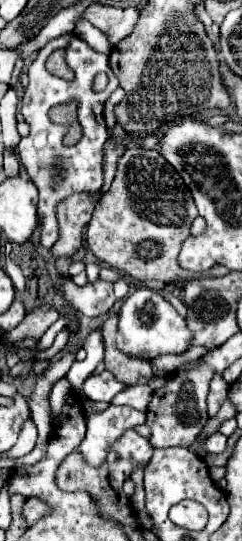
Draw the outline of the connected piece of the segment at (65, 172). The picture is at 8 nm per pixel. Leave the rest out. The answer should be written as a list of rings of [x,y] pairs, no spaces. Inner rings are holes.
[[[72,32],[50,40],[40,50],[36,60],[32,62],[30,70],[28,70],[28,76],[30,76],[30,82],[24,90],[20,112],[30,126],[30,134],[26,138],[22,138],[20,144],[18,144],[18,160],[22,162],[30,180],[36,184],[36,188],[40,192],[40,202],[38,202],[40,246],[50,248],[56,242],[56,236],[58,236],[56,206],[74,192],[100,190],[100,186],[102,186],[102,180],[104,180],[102,178],[102,152],[104,152],[104,142],[108,140],[108,128],[106,128],[106,122],[104,122],[104,116],[102,116],[102,108],[104,108],[104,102],[110,98],[110,94],[116,88],[120,88],[120,82],[118,82],[118,78],[112,76],[108,56],[96,54],[82,38],[78,38]],[[58,48],[66,50],[66,62],[76,74],[76,78],[72,82],[66,82],[58,76],[52,76],[44,66],[46,58]],[[98,72],[106,72],[110,76],[110,82],[108,82],[104,92],[94,92],[94,88],[92,88],[94,76]],[[72,100],[78,102],[78,122],[82,126],[82,138],[74,146],[64,146],[62,144],[64,132],[58,130],[58,126],[50,122],[48,110],[56,104],[66,104],[66,102],[72,102]]]

